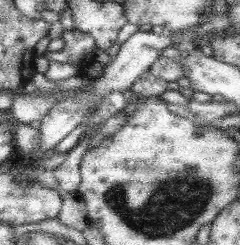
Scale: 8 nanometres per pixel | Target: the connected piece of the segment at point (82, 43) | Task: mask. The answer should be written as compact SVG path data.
M75 29L63 30L61 32L61 39L63 39L63 49L59 50L59 52L46 55L46 59L61 64L73 62L77 65L76 74L86 74L86 68L95 60L93 54L96 47L94 40Z

